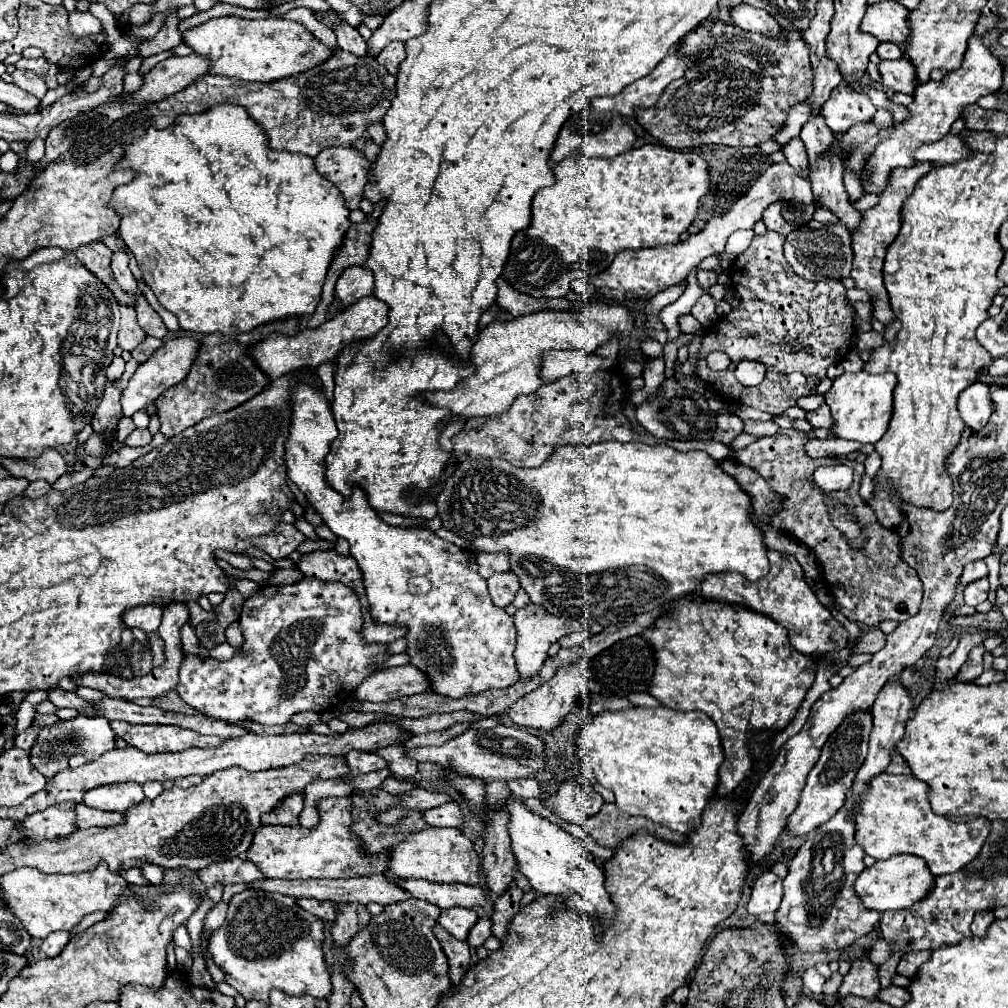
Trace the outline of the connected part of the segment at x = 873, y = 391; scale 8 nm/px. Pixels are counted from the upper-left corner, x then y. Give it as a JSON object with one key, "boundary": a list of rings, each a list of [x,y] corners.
{"boundary":[[[866,371],[860,373],[842,373],[834,379],[832,387],[824,393],[826,405],[830,407],[830,417],[834,425],[830,427],[830,435],[834,439],[852,439],[858,443],[876,443],[890,423],[892,415],[892,391],[896,385],[896,377],[892,373],[870,375]]]}

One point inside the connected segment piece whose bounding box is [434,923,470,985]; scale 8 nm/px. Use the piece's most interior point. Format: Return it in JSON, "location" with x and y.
{"location":[457,951]}

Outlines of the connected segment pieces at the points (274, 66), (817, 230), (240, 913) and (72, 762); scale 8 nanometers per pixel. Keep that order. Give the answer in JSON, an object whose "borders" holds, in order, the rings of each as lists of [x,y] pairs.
{"borders":[[[[218,17],[210,19],[184,33],[184,43],[198,55],[210,57],[210,73],[224,77],[240,77],[244,81],[278,81],[300,75],[334,55],[334,49],[318,41],[302,23],[290,19],[240,19]]],[[[810,221],[786,237],[784,257],[794,267],[794,271],[806,281],[844,279],[850,275],[852,259],[854,259],[850,249],[850,231],[842,223]]],[[[242,891],[232,897],[226,921],[210,937],[210,951],[214,955],[216,965],[222,967],[226,981],[248,1001],[260,999],[268,1003],[268,995],[272,989],[282,989],[288,995],[310,995],[316,999],[328,999],[332,993],[332,985],[324,963],[322,941],[324,941],[322,919],[300,909],[296,905],[296,899],[282,893]]],[[[78,715],[76,719],[58,721],[56,725],[42,729],[30,749],[30,761],[44,777],[52,779],[62,769],[72,769],[78,765],[82,767],[84,763],[96,761],[106,751],[114,749],[114,741],[116,741],[116,735],[114,735],[108,719]]]]}

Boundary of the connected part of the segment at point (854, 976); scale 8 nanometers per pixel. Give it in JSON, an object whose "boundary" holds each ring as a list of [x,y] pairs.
{"boundary":[[[864,955],[862,959],[856,959],[852,963],[852,969],[844,977],[844,983],[838,991],[838,995],[840,997],[856,995],[856,997],[864,997],[864,999],[874,999],[878,989],[880,989],[878,967],[868,959],[868,955]]]}

